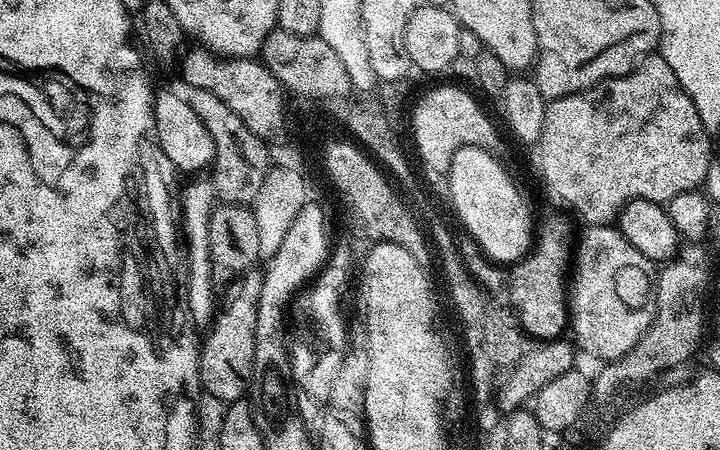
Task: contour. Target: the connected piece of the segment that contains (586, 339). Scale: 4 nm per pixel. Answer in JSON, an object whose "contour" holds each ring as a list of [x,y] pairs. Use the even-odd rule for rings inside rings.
{"contour":[[[593,224],[583,229],[585,232],[578,236],[578,243],[574,248],[574,267],[570,272],[570,332],[576,335],[574,344],[581,353],[588,356],[597,356],[600,362],[617,360],[622,358],[631,348],[637,344],[646,334],[646,330],[652,325],[652,319],[656,316],[656,294],[654,291],[654,264],[646,259],[634,246],[630,246],[628,239],[620,232],[619,227],[612,224]]]}

